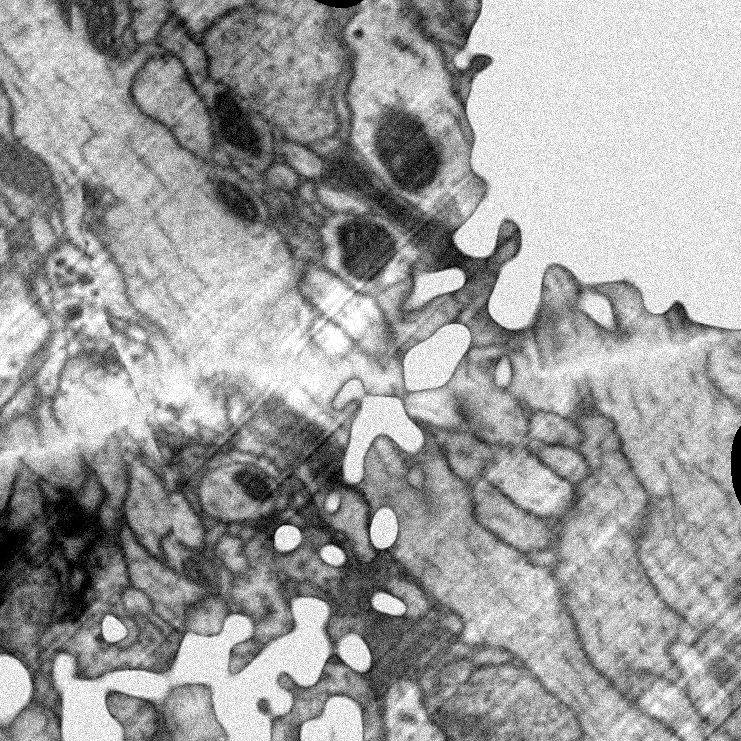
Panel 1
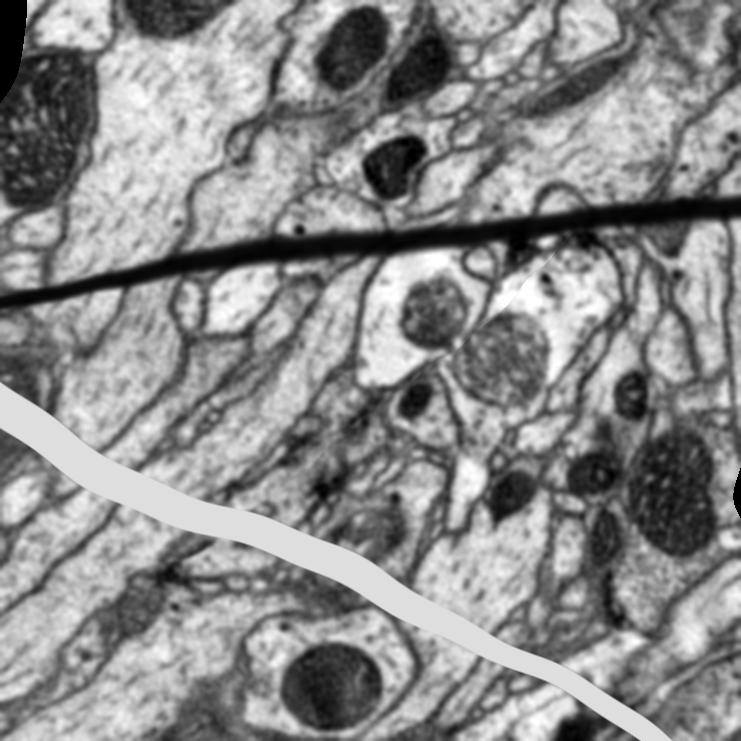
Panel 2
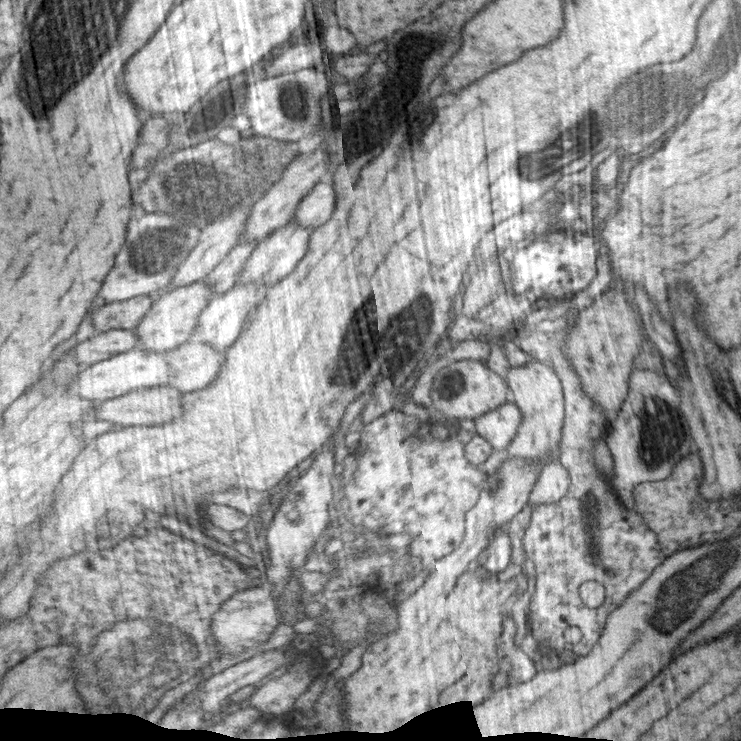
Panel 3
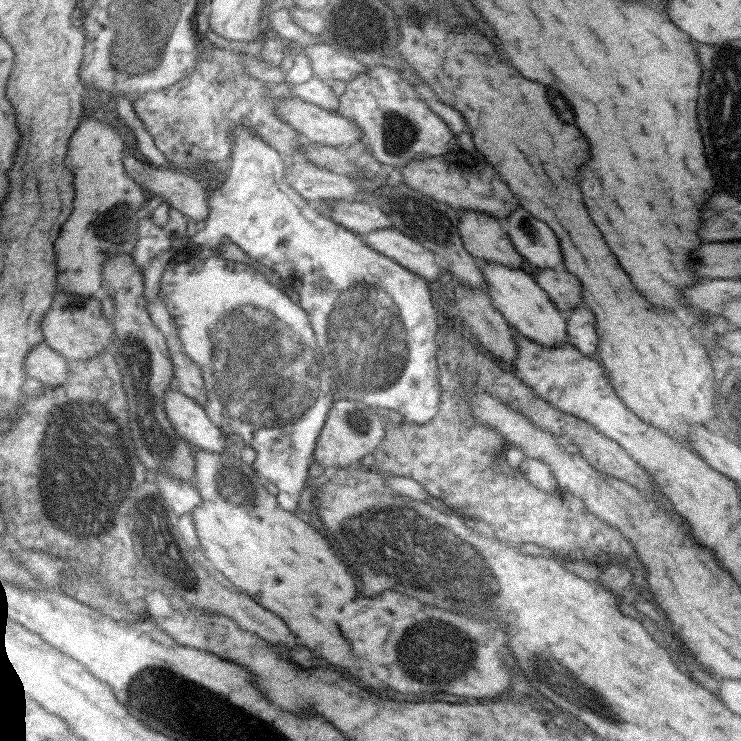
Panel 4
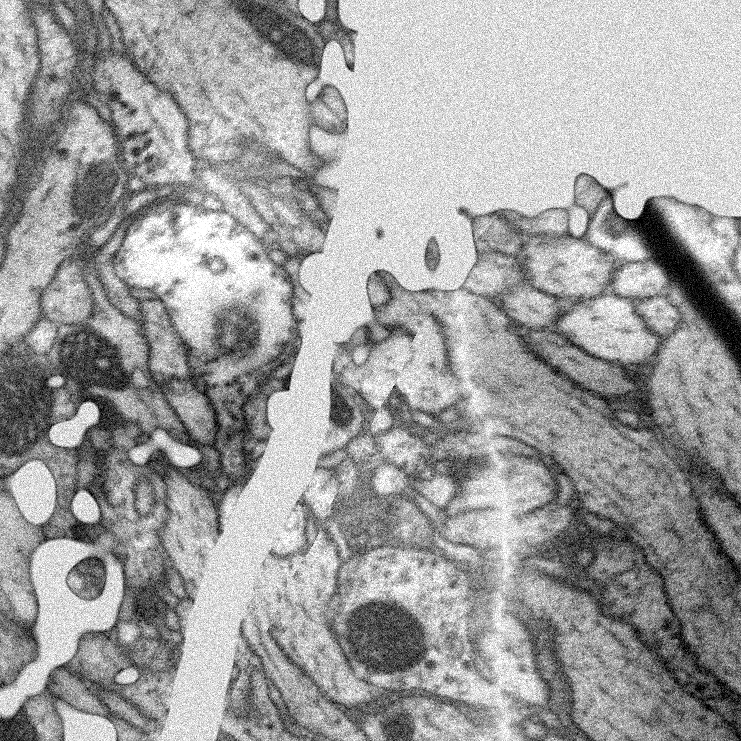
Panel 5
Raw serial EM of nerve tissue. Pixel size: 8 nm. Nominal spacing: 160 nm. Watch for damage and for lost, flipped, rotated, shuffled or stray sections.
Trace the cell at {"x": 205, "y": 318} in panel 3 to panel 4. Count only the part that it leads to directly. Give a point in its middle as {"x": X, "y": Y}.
{"x": 391, "y": 242}

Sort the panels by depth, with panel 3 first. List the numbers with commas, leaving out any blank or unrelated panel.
3, 1, 5, 2, 4

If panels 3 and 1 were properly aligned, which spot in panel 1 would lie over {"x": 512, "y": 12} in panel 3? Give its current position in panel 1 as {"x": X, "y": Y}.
{"x": 176, "y": 91}

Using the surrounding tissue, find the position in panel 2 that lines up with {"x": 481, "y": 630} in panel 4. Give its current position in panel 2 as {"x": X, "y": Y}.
{"x": 289, "y": 661}

